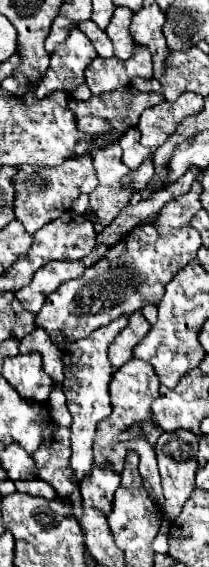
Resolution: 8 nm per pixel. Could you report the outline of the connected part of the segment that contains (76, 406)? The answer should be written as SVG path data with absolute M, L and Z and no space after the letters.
M121 316L107 324L105 328L99 328L97 332L91 332L85 340L77 340L67 346L63 352L63 392L67 396L67 408L73 416L71 422L71 470L73 470L73 480L81 484L85 476L89 476L93 468L93 436L95 436L95 426L99 420L111 414L111 404L109 404L109 380L113 374L113 366L107 358L107 348L115 340L115 336L125 328L127 316Z

